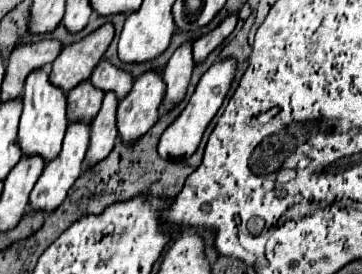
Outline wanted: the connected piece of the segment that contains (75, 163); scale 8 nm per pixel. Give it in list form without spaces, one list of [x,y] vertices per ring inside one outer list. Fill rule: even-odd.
[[[74,121],[68,125],[58,157],[48,161],[48,165],[44,167],[40,179],[36,181],[36,185],[30,193],[30,209],[42,209],[42,211],[50,213],[52,209],[56,209],[60,205],[60,201],[64,201],[68,189],[74,185],[76,177],[82,171],[82,161],[86,157],[86,149],[88,149],[88,141],[90,141],[90,129],[92,129],[92,125],[84,123],[84,121]]]

